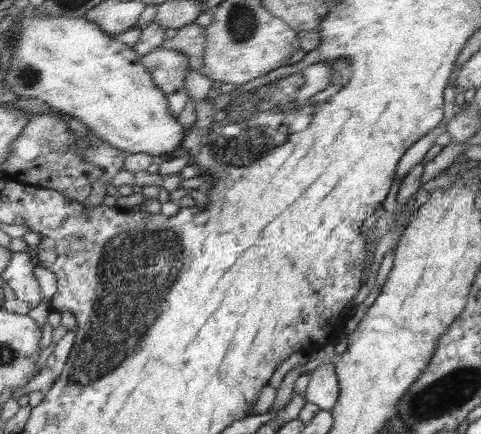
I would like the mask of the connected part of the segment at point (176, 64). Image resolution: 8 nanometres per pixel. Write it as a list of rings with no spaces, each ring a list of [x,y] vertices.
[[[163,47],[153,49],[142,59],[154,82],[169,99],[172,114],[179,115],[189,100],[188,92],[185,92],[185,76],[192,69],[189,59],[178,50]]]

